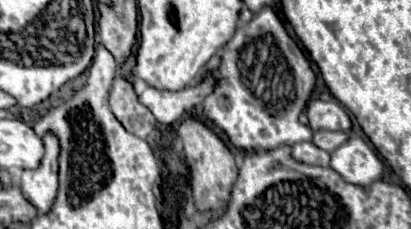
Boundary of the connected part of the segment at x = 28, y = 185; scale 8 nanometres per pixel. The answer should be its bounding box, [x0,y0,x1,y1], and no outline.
[22,133,60,213]

